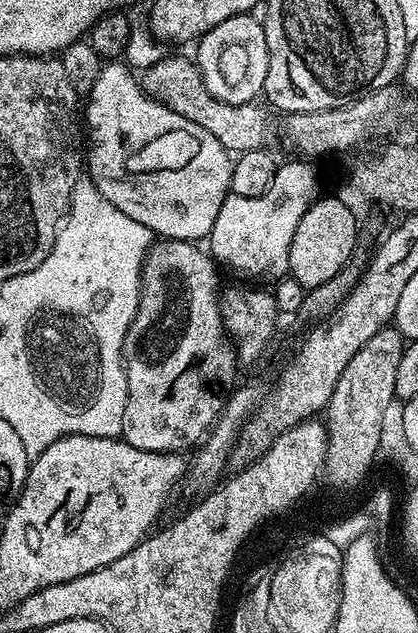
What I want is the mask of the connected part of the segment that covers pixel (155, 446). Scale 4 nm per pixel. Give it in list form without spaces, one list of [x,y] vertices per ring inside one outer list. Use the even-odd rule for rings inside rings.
[[[160,240],[144,258],[144,272],[140,276],[140,307],[124,337],[128,399],[124,405],[122,438],[134,448],[146,452],[191,451],[216,425],[216,419],[224,410],[225,401],[234,386],[232,381],[236,378],[238,359],[220,315],[222,285],[216,275],[218,266],[198,247],[196,242]]]

